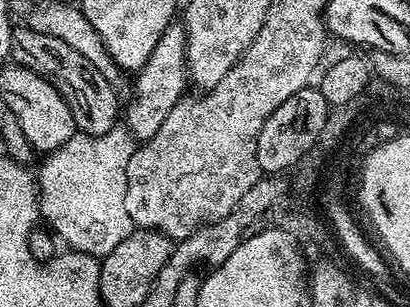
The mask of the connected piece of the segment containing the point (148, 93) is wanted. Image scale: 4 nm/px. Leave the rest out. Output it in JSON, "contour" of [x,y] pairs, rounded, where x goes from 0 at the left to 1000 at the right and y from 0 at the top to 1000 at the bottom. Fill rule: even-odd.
{"contour":[[[422,72],[385,130],[385,150],[376,150],[376,176],[346,215],[339,235],[329,238],[332,316],[307,339],[307,391],[312,378],[310,427],[334,459],[349,463],[376,450],[385,436],[385,410],[405,397],[405,371],[424,358],[424,345],[439,326],[451,322],[449,283],[461,283],[459,205],[454,202],[454,111],[449,81],[439,72]]]}

